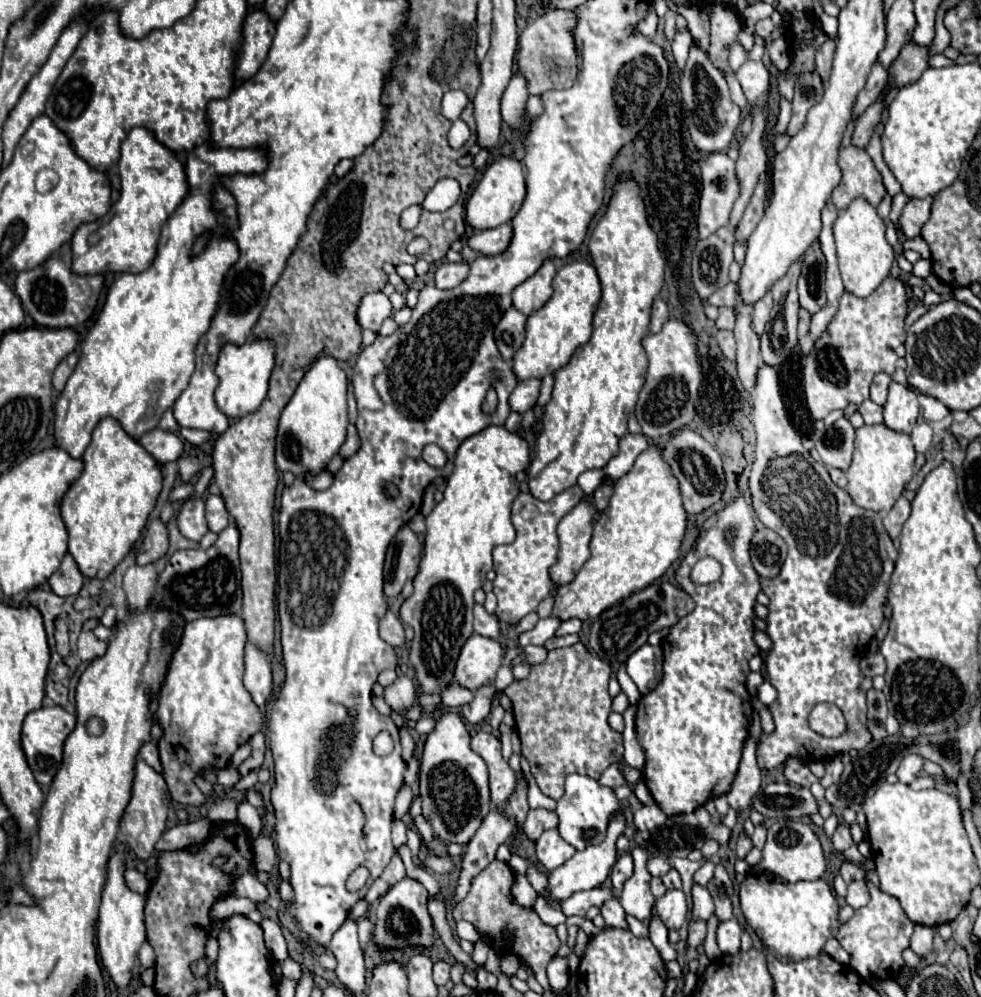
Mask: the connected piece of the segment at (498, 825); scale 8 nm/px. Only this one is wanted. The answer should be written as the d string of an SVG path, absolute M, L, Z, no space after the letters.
M493 808L481 828L477 830L477 834L473 836L473 840L469 842L465 856L463 856L463 870L459 876L459 886L457 892L453 896L453 904L457 904L457 900L461 900L461 896L465 896L465 892L469 892L469 884L473 880L473 876L477 876L477 872L481 872L487 864L491 864L495 860L495 852L501 844L509 842L515 834L515 822L511 822L505 812Z

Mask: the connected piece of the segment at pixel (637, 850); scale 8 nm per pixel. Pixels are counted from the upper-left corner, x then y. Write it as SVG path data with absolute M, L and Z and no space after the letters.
M635 846L631 850L631 856L635 862L635 872L625 882L619 900L627 914L639 920L645 920L651 916L651 908L655 904L655 896L651 894L651 888L649 888L651 874L647 870L647 852L641 846Z

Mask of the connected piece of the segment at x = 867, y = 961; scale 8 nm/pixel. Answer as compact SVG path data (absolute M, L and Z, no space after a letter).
M867 882L871 900L867 906L855 910L853 918L845 922L839 928L837 940L841 946L851 954L849 966L861 976L861 978L879 978L879 980L895 980L905 962L903 962L903 950L909 948L909 938L913 934L915 924L905 916L899 900L895 896L889 896L881 892L877 886Z

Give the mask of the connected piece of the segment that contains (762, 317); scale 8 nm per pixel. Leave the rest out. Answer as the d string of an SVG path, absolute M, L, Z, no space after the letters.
M767 292L763 298L759 298L759 300L753 304L753 308L755 308L755 312L753 312L753 330L761 336L765 324L769 322L771 308L773 308L773 298L769 296L769 292Z

